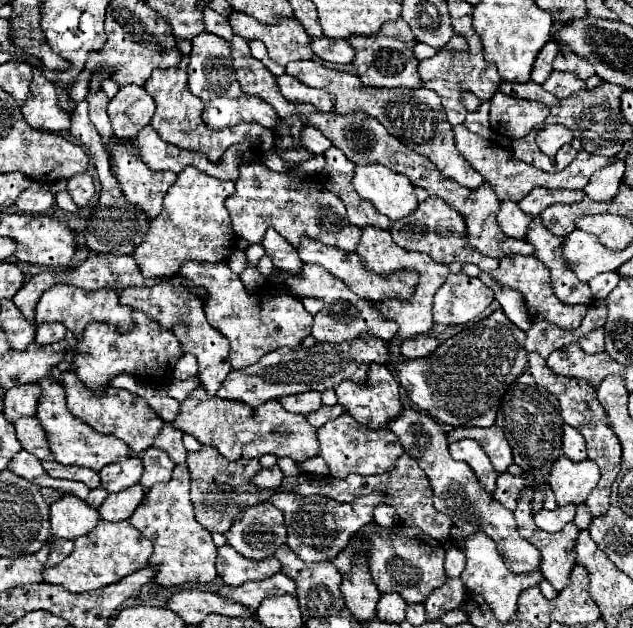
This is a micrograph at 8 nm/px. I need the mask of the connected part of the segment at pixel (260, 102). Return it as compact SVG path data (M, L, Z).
M201 32L199 36L195 36L193 40L193 50L191 50L191 60L189 60L189 90L199 96L205 104L203 110L203 120L211 130L219 130L225 126L233 126L239 122L257 122L269 130L275 130L279 116L273 110L273 106L269 106L263 98L259 96L251 96L245 94L239 86L239 82L235 80L235 70L231 66L231 58L229 58L229 42L209 34L209 32Z

